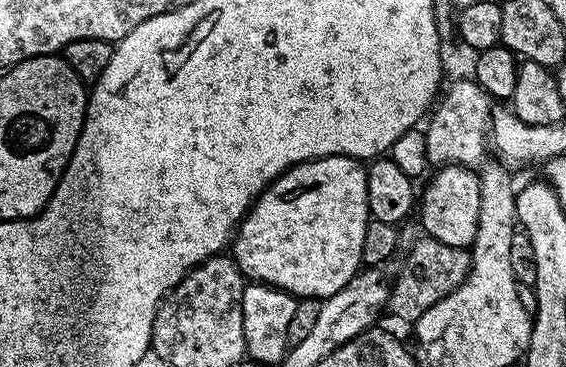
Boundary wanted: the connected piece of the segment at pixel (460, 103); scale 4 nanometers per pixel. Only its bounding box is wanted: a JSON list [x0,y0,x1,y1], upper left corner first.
[425,79,492,167]

